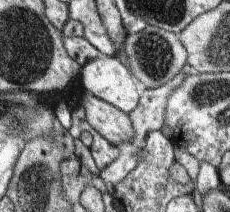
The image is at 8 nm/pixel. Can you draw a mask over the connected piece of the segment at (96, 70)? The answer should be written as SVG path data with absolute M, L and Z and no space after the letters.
M116 55L88 61L82 65L79 77L85 91L127 114L139 105L142 90L139 81Z

